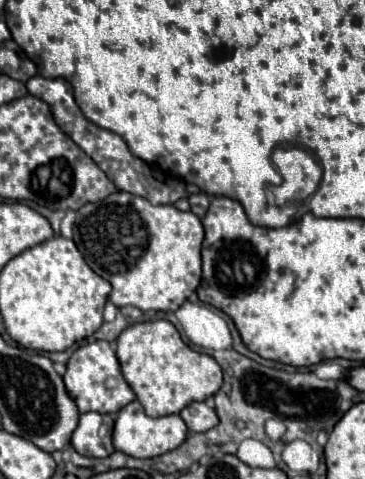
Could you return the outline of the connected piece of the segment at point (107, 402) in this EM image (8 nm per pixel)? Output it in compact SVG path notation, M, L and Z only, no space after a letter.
M96 340L79 347L69 363L67 363L67 373L63 375L65 389L73 397L75 405L79 407L79 413L87 411L97 411L97 413L117 413L121 407L131 403L135 399L135 393L127 385L114 346L104 340Z

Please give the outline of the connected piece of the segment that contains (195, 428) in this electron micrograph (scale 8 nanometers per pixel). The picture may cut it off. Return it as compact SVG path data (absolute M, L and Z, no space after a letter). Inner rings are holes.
M191 403L179 415L191 433L209 431L211 427L217 425L217 413L209 409L205 403Z

